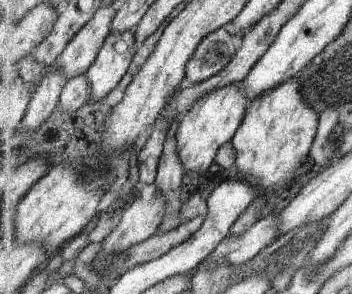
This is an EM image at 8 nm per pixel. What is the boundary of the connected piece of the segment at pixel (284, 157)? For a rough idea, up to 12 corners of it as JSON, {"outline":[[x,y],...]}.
{"outline":[[297,75],[256,97],[231,141],[259,193],[285,185],[320,113]]}

